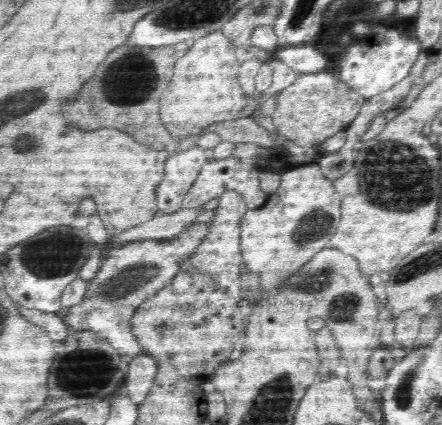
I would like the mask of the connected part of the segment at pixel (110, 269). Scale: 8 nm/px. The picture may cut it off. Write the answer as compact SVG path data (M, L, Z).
M208 224L187 226L188 230L181 232L177 239L133 241L107 250L100 270L87 286L85 298L77 306L69 308L67 314L61 314L66 324L77 331L93 330L97 337L105 338L123 356L123 362L129 362L133 356L141 354L143 350L131 332L133 312L161 287L171 284L171 280L181 272L179 263L188 259L197 244L205 238Z

